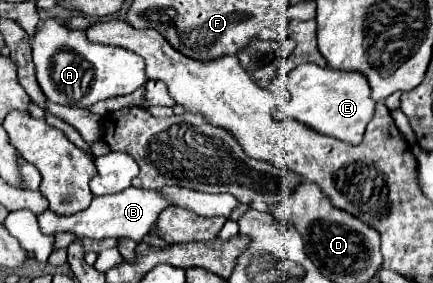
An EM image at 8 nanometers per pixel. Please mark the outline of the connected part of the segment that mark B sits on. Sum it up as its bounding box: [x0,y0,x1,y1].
[38,187,172,243]

